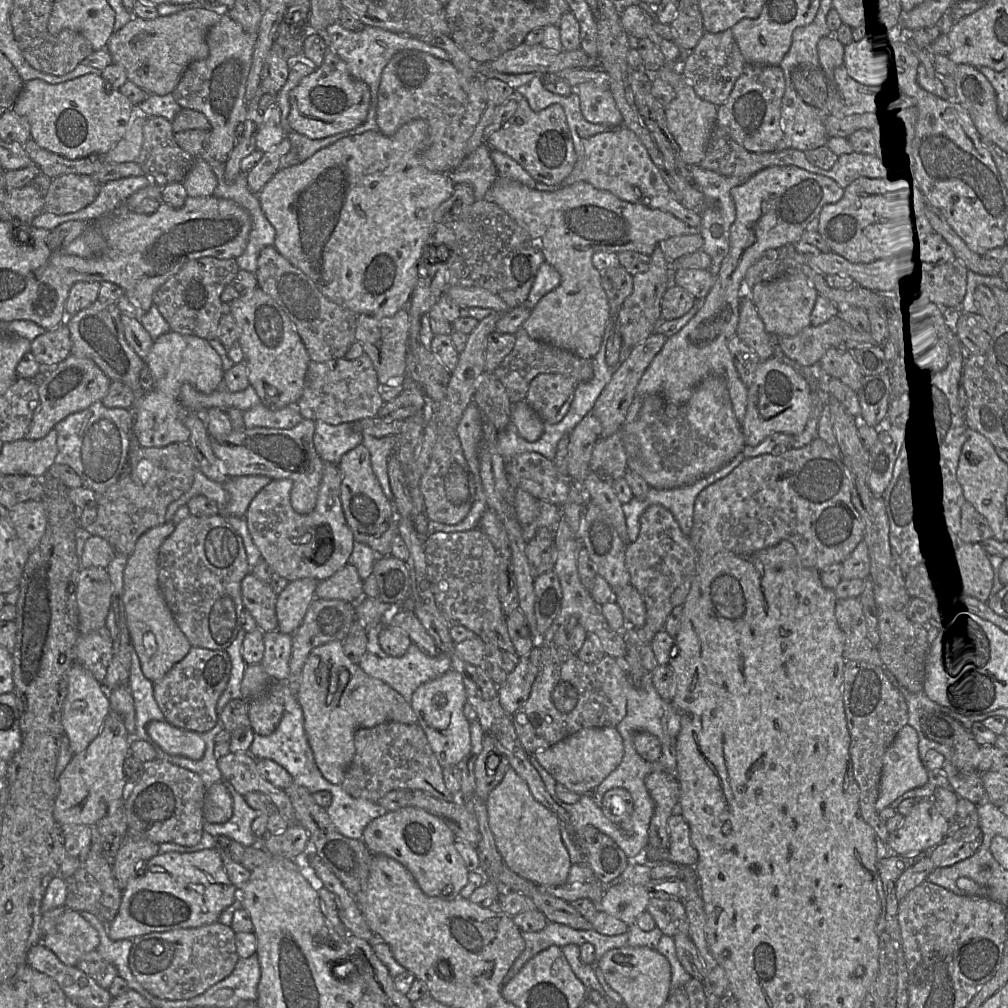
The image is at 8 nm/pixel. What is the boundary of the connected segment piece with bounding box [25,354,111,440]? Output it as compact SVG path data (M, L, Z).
M69 355L62 362L47 369L36 378L39 405L36 408L25 439L44 438L55 425L68 415L80 412L95 402L102 401L109 390L111 380L90 359Z

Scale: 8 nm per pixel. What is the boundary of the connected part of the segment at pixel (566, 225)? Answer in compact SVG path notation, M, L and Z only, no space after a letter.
M497 177L490 189L489 198L529 233L541 249L545 262L553 266L561 276L560 284L541 298L522 328L532 339L550 343L584 359L592 359L599 351L610 319L608 297L602 287L601 273L592 263L592 255L597 251L636 251L650 256L656 246L669 237L698 233L697 228L690 227L671 213L621 200L611 192L597 189L586 181L549 192L529 188L509 178Z

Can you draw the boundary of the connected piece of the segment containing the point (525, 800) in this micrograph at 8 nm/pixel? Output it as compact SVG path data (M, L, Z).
M512 767L486 800L489 828L504 864L538 886L565 885L572 866L557 816L539 803Z

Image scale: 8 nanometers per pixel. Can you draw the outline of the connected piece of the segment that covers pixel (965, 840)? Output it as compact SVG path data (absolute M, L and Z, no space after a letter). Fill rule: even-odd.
M978 827L969 834L954 834L945 839L928 856L935 868L946 868L971 857L982 842L982 833Z

